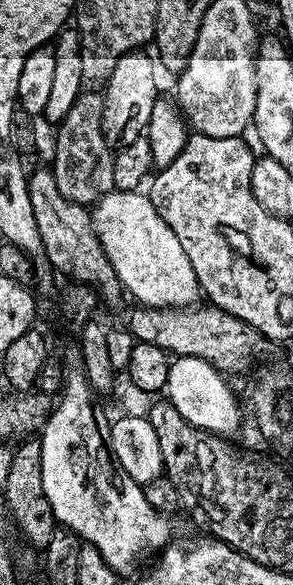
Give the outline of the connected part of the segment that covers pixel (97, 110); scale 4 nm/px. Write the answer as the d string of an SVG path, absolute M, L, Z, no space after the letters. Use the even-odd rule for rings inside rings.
M80 93L79 99L69 108L62 122L58 123L59 135L55 138L55 163L49 166L57 180L57 192L65 200L78 206L90 207L115 189L113 182L113 150L101 132L101 108L103 95Z

